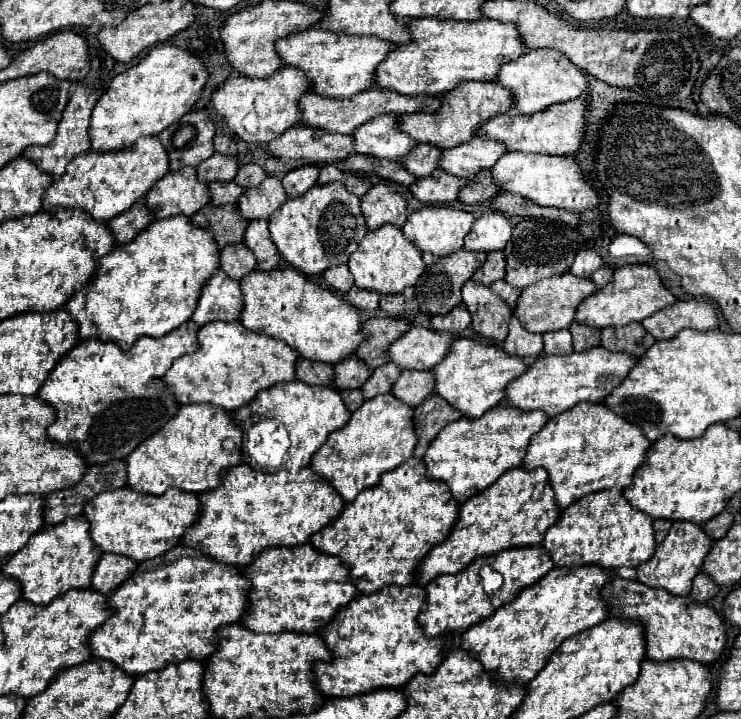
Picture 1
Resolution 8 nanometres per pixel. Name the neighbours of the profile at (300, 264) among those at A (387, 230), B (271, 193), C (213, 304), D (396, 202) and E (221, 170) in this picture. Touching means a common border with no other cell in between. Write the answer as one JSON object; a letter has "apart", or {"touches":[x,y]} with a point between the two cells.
{"A":{"touches":[357,247]},"B":{"touches":[277,209]},"C":"apart","D":{"touches":[362,215]},"E":"apart"}

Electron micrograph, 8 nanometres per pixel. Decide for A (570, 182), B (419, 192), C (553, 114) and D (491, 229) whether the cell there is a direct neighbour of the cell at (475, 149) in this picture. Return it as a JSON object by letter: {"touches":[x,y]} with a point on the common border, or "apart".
{"A":{"touches":[498,158]},"B":{"touches":[452,174]},"C":{"touches":[493,139]},"D":"apart"}

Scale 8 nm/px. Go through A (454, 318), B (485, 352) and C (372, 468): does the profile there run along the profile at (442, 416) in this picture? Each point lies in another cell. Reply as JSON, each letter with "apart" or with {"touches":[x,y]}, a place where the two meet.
{"A":"apart","B":{"touches":[448,403]},"C":{"touches":[414,431]}}

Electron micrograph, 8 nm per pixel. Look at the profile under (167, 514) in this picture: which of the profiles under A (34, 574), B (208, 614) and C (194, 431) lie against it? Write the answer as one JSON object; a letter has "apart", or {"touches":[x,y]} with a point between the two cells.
{"A":{"touches":[90,536]},"B":{"touches":[146,559]},"C":{"touches":[161,493]}}

